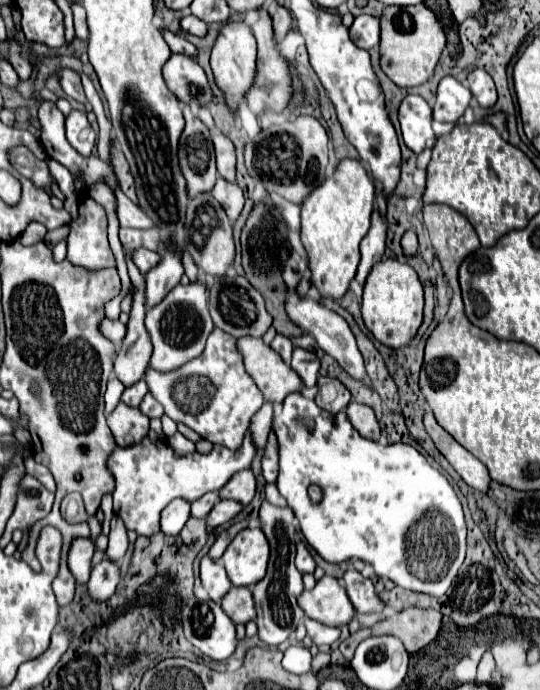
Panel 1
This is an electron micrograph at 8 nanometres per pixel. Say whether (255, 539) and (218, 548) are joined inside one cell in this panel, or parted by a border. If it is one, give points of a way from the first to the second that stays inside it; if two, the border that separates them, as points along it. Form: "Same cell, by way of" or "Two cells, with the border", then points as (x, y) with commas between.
Two cells, with the border (220, 561), (231, 540), (242, 529), (247, 527)

